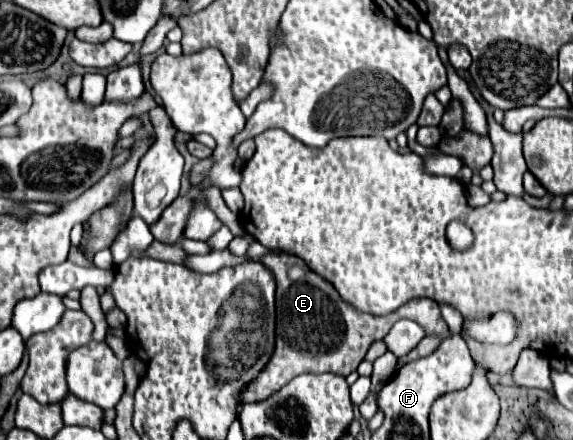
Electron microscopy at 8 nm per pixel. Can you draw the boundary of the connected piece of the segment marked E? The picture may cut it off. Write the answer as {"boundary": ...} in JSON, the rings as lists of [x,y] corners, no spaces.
{"boundary":[[[266,253],[260,257],[260,263],[264,263],[276,279],[276,347],[268,365],[240,393],[242,405],[268,399],[302,373],[326,371],[342,377],[350,375],[364,359],[368,347],[374,341],[380,341],[398,319],[410,319],[418,323],[424,327],[426,335],[448,335],[448,325],[440,315],[440,307],[432,299],[412,299],[392,315],[376,317],[362,313],[350,303],[342,301],[334,285],[310,271],[298,257],[288,253]]]}

